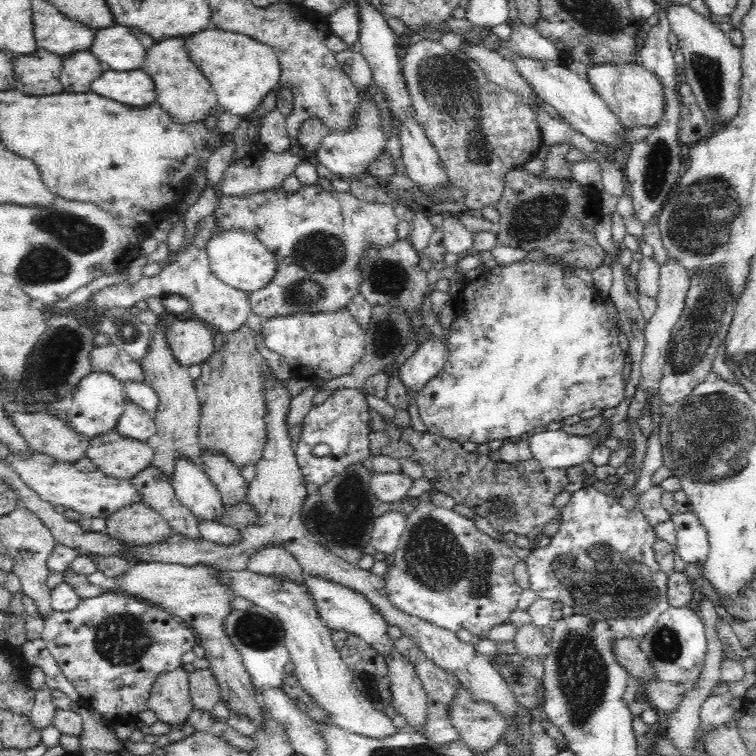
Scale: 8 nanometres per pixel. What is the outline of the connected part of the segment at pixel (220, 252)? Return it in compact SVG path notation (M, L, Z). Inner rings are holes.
M249 227L225 229L206 243L211 271L229 287L242 292L256 292L264 288L276 274L274 253L268 250Z

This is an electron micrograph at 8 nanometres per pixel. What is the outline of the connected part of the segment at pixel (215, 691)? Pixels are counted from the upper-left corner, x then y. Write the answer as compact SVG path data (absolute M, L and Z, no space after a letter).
M210 669L190 673L189 686L193 707L198 711L212 711L220 700L220 689Z

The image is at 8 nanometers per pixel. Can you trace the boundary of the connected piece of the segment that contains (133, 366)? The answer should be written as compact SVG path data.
M108 343L90 352L92 369L110 373L121 382L143 382L144 369L125 350Z

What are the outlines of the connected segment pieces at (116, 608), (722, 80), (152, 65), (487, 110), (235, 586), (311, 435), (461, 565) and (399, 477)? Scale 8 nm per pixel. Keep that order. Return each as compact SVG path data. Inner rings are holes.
M112 589L100 596L81 600L77 608L70 612L54 611L44 621L41 639L58 662L64 677L76 689L82 706L96 711L106 720L134 718L148 710L149 696L156 678L181 667L182 655L198 643L191 627L176 620L172 614Z
M688 4L668 5L665 8L665 17L678 39L677 48L684 55L688 85L692 88L712 133L724 130L740 112L740 92L744 78L741 48L731 43L727 33L718 24L697 13Z
M175 36L155 41L154 45L147 49L142 70L152 78L156 88L156 102L174 124L205 122L219 109L217 95L200 68L189 59L184 40L186 37Z
M424 39L406 49L403 76L410 91L416 123L424 129L437 150L452 186L466 191L464 204L469 209L482 209L501 200L508 171L522 167L544 148L537 112L521 102L514 92L491 82L483 68L463 51L444 48L439 41Z
M247 569L236 572L223 571L223 574L219 575L217 580L221 580L225 586L229 586L229 591L233 592L233 596L252 601L258 607L272 612L279 619L285 632L285 641L291 662L296 667L295 676L298 677L298 681L313 700L326 710L332 724L341 728L341 730L372 739L386 739L387 736L396 734L398 728L392 725L392 719L384 715L382 711L376 710L372 703L357 689L352 672L345 664L345 660L339 652L340 649L332 641L333 630L329 629L326 623L320 619L316 604L313 603L312 596L309 595L309 589L306 588L304 580L302 584L297 584L278 576L261 576Z
M337 388L303 418L302 434L294 453L307 483L321 487L337 474L342 474L348 466L360 464L370 456L370 405L366 401L366 393L359 388ZM320 442L330 446L330 454L318 457L312 453L314 446Z
M425 497L412 499L412 503L414 510L406 514L405 529L394 554L394 564L384 576L391 604L405 615L450 632L466 628L484 640L492 628L508 623L512 612L518 609L517 603L523 590L516 584L513 572L523 553L518 545L488 537L476 528L473 520L456 513L454 509L430 504Z
M402 472L376 473L369 480L369 487L372 494L380 502L390 504L398 502L406 496L414 479Z

